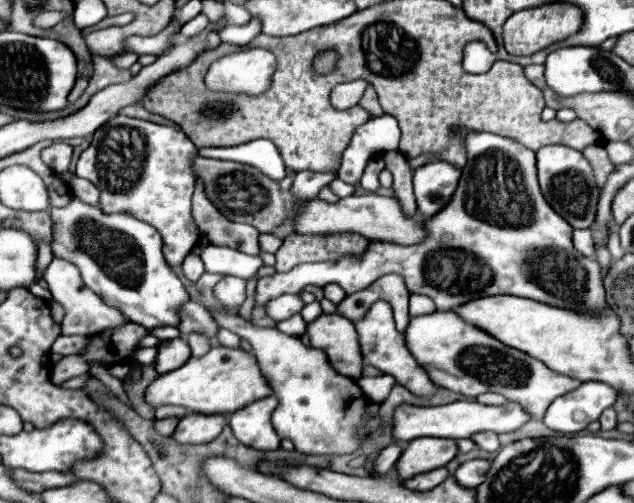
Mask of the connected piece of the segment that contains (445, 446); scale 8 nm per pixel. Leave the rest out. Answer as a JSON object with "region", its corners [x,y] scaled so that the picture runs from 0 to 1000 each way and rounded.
{"region":[[[662,869],[640,885],[625,932],[634,952],[647,952],[659,940],[681,936],[688,928],[703,928],[722,905],[722,885],[713,873]]]}

